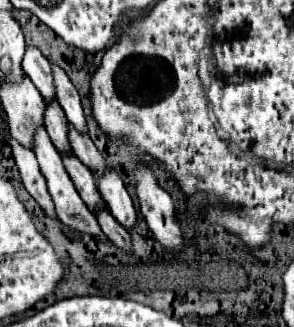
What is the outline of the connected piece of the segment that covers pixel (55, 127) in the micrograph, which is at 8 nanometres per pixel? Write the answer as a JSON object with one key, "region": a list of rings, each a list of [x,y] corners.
{"region":[[[50,102],[46,106],[46,114],[44,114],[44,124],[46,124],[46,132],[52,140],[52,144],[58,148],[58,152],[72,152],[70,148],[70,140],[66,136],[68,132],[68,120],[66,114],[62,112],[58,102]]]}

